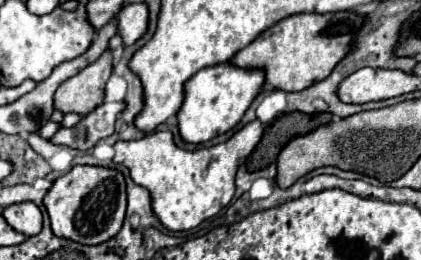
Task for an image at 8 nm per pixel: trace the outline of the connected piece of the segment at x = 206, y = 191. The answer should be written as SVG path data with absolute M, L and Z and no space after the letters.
M256 119L236 131L228 141L194 151L178 147L172 131L154 131L136 141L118 141L114 145L114 163L126 165L134 183L150 189L152 209L164 227L172 231L188 231L230 203L238 165L252 153L262 137L262 131L264 127Z

